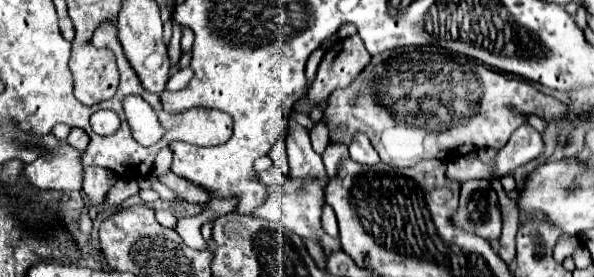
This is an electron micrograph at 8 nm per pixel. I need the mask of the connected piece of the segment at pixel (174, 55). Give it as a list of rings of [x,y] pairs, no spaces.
[[[173,20],[173,34],[171,42],[168,47],[168,55],[169,58],[171,58],[171,62],[173,62],[173,64],[175,64],[175,62],[177,62],[179,58],[181,58],[180,40],[181,40],[180,24],[178,24],[175,20]]]

